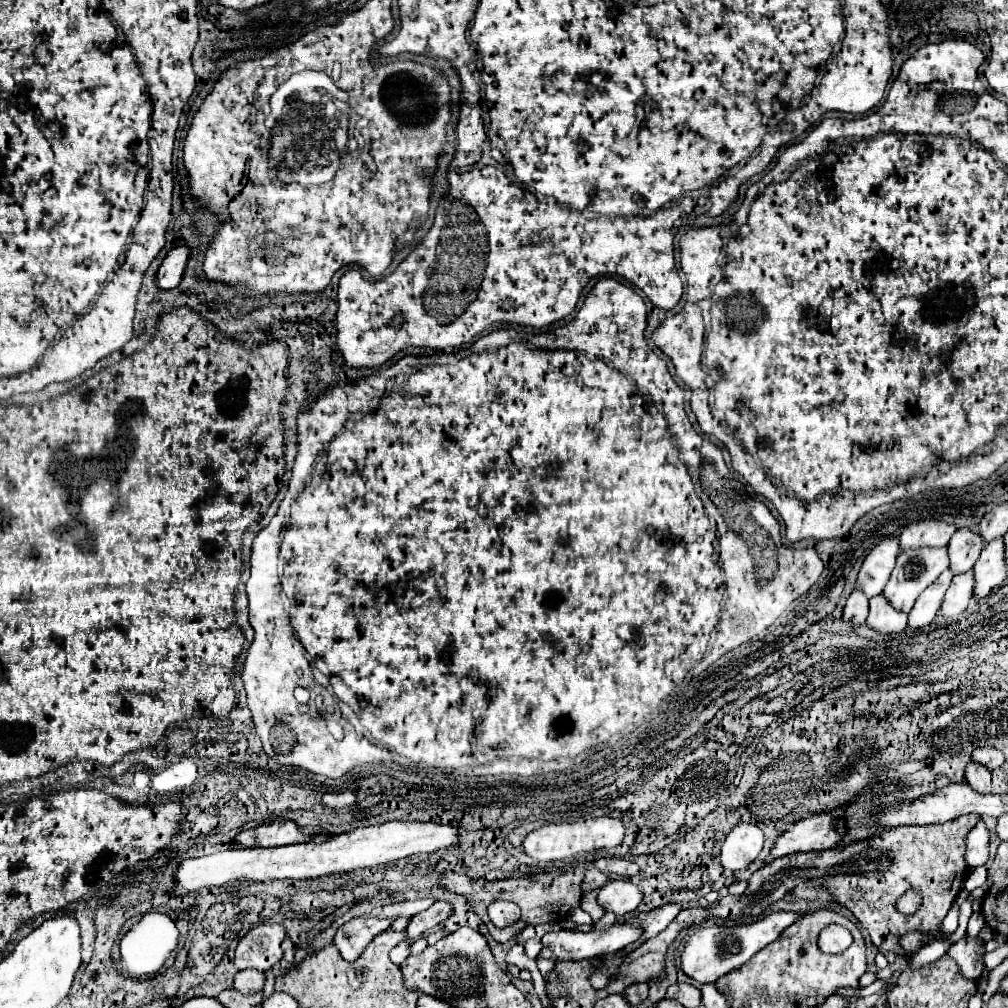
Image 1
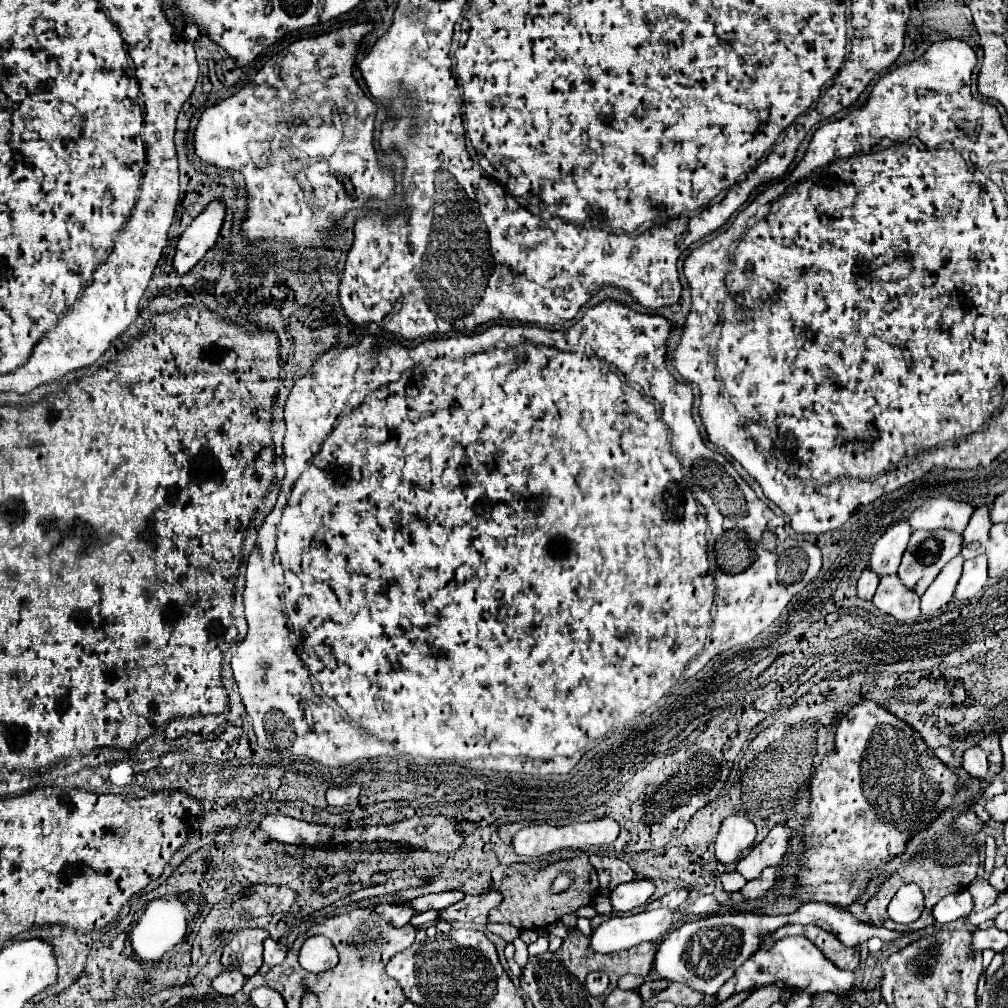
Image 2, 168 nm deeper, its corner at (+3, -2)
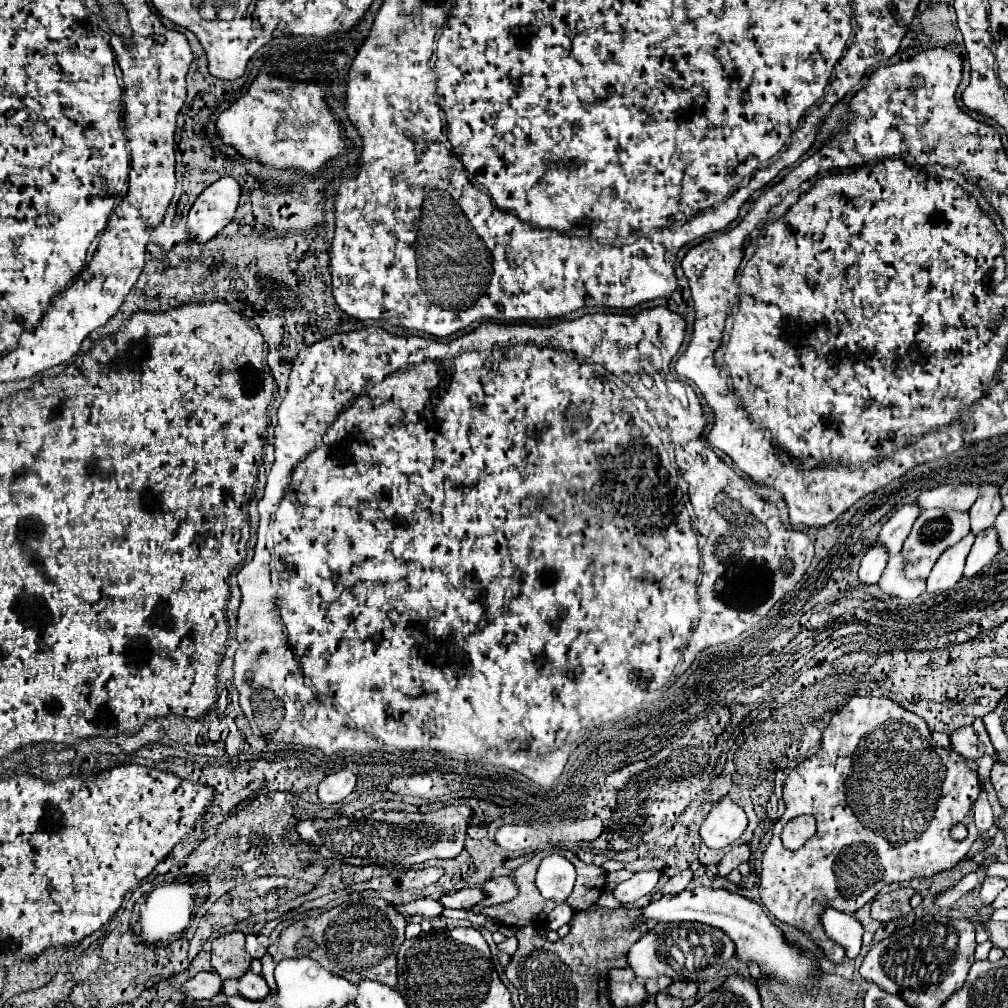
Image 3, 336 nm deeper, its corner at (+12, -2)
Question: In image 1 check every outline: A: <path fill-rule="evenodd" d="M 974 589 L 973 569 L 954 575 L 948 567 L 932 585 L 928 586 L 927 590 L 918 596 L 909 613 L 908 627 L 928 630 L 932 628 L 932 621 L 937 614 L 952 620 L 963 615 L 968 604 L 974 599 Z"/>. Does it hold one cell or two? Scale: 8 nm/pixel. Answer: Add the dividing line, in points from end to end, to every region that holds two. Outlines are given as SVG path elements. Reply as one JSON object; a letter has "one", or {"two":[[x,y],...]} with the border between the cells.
{"A":{"two":[[954,575],[943,595],[939,613]]}}

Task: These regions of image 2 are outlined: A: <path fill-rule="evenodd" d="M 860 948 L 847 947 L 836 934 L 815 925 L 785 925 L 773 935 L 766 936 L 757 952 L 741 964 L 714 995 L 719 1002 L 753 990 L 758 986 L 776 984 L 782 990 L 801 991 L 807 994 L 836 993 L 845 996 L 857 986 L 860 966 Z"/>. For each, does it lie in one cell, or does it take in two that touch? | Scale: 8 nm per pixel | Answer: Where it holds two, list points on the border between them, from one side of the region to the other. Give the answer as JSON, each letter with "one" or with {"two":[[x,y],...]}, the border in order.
{"A":{"two":[[769,936],[777,940],[791,935],[804,935],[834,965],[841,969],[856,972]]}}

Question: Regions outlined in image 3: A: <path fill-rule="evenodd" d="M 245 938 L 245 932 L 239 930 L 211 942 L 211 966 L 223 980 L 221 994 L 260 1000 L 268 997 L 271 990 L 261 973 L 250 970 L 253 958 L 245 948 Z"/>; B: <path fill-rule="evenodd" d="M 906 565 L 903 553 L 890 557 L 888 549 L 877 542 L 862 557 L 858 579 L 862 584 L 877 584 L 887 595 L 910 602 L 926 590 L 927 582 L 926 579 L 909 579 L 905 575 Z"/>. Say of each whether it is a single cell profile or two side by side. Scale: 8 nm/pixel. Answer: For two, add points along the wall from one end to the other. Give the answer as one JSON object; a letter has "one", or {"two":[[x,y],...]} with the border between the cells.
{"A":{"two":[[249,969],[238,977],[228,978],[223,981]]},"B":{"two":[[891,557],[887,561],[877,583]]}}

